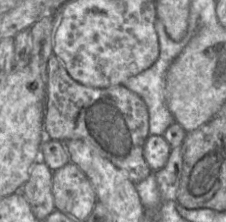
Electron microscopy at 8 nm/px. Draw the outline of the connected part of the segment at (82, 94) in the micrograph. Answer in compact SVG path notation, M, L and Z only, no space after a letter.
M55 54L48 60L44 129L46 139L85 141L135 184L152 172L143 155L150 133L149 113L142 98L124 85L94 88L80 84L69 75Z

